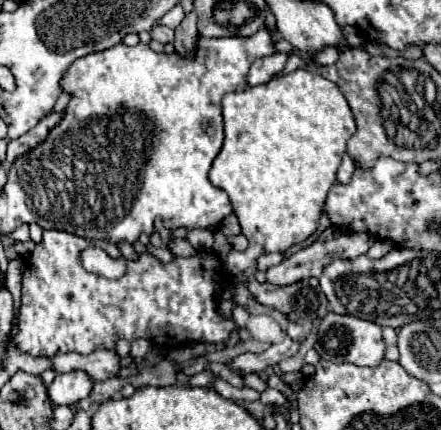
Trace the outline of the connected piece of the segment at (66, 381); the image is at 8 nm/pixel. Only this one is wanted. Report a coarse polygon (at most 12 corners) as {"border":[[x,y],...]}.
{"border":[[83,370],[57,374],[47,394],[55,406],[71,406],[93,388]]}

